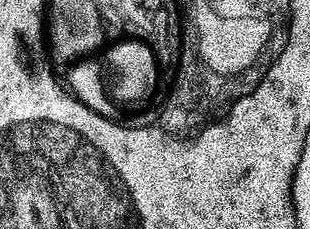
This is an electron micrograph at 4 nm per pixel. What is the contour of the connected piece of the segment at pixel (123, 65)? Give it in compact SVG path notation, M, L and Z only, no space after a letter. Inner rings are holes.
M113 34L111 36L111 42L105 42L103 48L99 48L97 54L93 56L87 56L83 60L77 60L77 62L65 62L65 70L63 70L63 77L61 81L57 82L56 87L63 90L67 94L67 98L72 100L73 104L82 103L87 110L95 110L102 114L117 114L113 112L167 112L169 111L173 104L179 104L183 98L183 89L181 87L181 69L183 67L183 44L181 46L175 46L175 48L155 48L149 44L147 38L143 36L137 36L137 34Z

